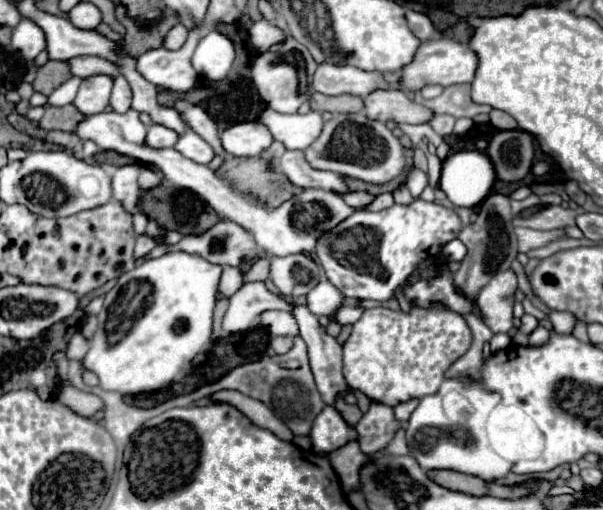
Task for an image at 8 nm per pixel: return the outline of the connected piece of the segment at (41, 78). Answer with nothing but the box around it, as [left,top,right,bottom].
[34,61,70,95]

